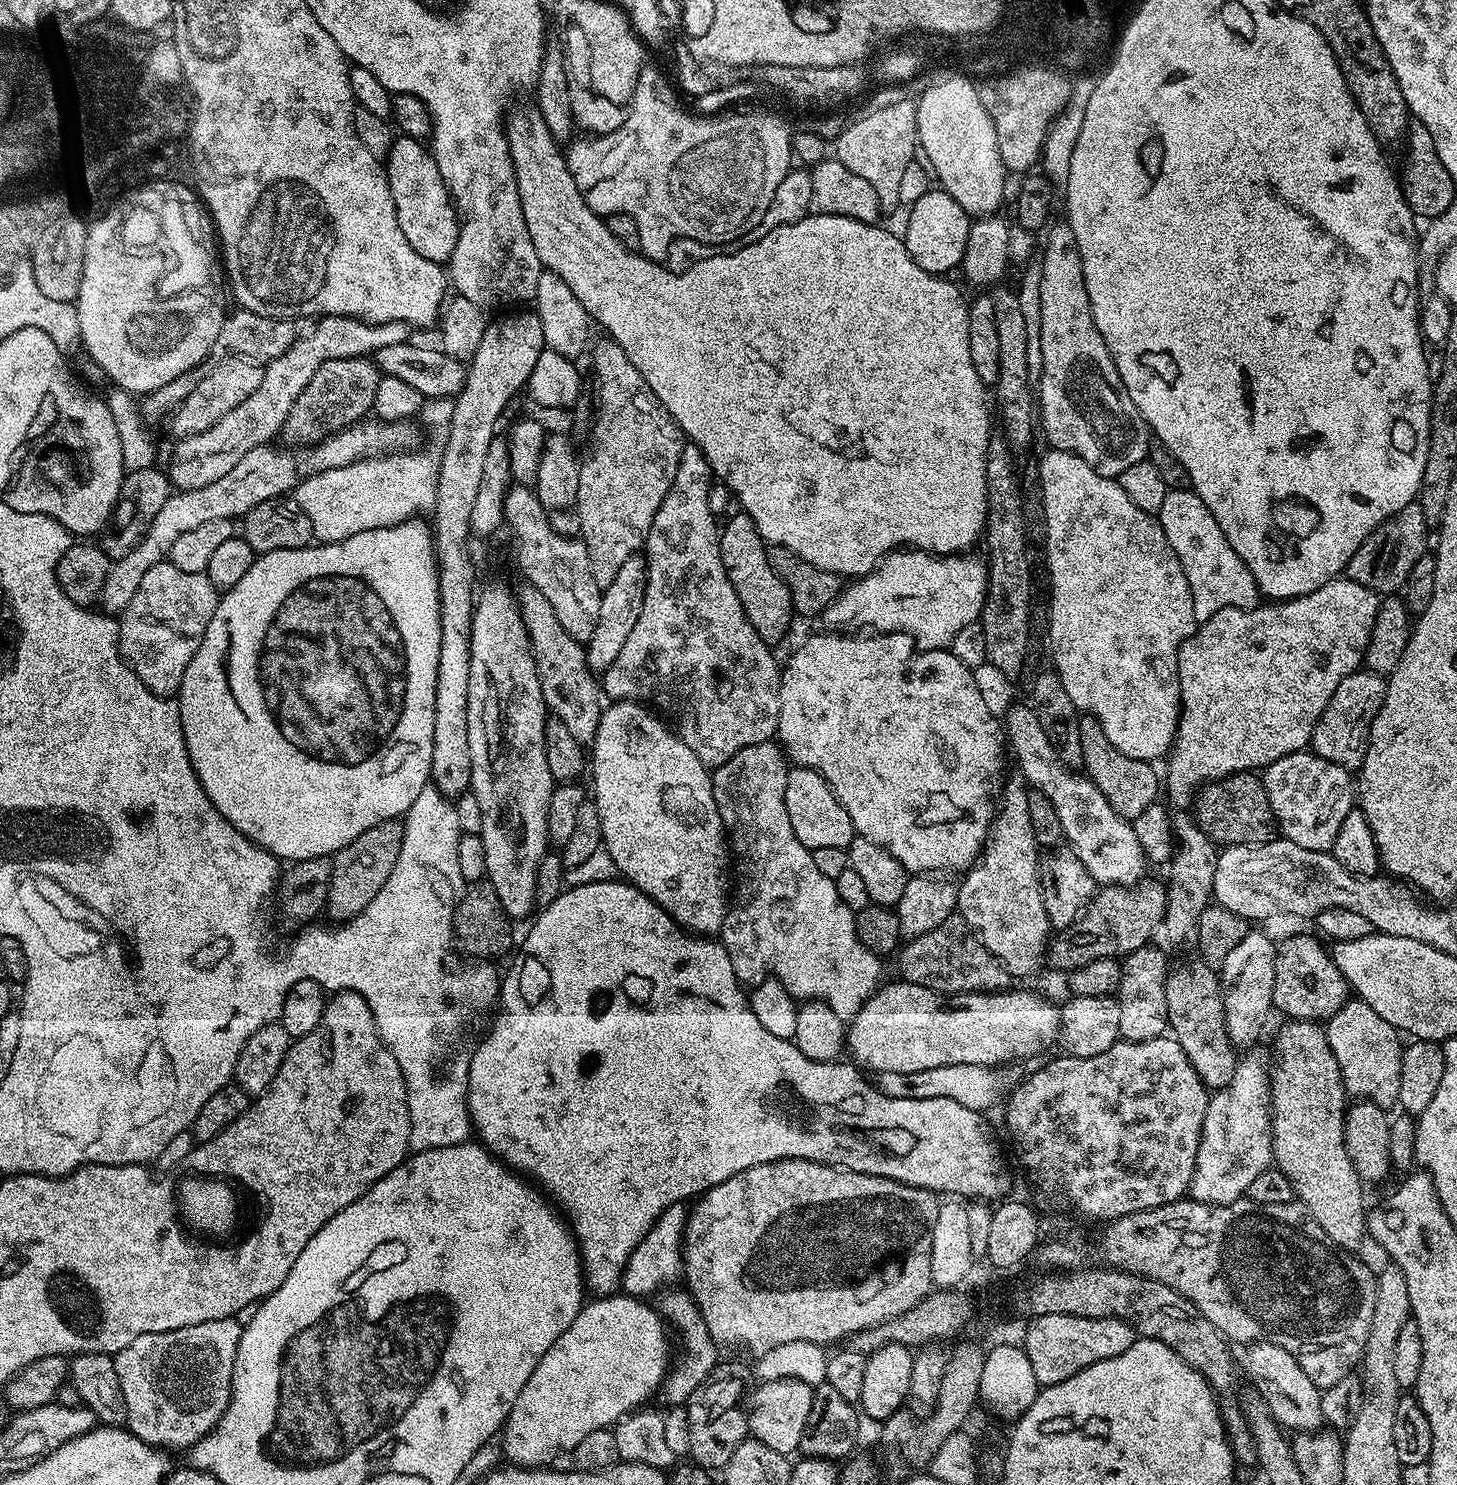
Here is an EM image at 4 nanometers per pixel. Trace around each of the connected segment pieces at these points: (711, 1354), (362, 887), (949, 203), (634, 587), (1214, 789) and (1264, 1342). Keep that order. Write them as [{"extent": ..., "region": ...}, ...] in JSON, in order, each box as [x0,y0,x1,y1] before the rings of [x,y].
[{"extent":[658,1290,718,1406],"region":[[[687,1290],[681,1292],[668,1292],[658,1303],[658,1311],[665,1321],[673,1329],[680,1331],[680,1340],[684,1343],[684,1353],[680,1356],[680,1361],[671,1365],[670,1371],[664,1377],[662,1393],[672,1406],[683,1405],[690,1398],[693,1390],[716,1369],[718,1357],[716,1357],[716,1348],[718,1341],[715,1336],[710,1334],[710,1330],[704,1321],[704,1315],[700,1313],[700,1308],[696,1304],[692,1293]]]},{"extent":[326,819,404,922],"region":[[[399,819],[378,822],[378,826],[370,826],[366,834],[358,834],[350,846],[338,850],[332,856],[332,877],[326,905],[326,916],[332,922],[352,920],[386,886],[386,878],[390,878],[390,870],[394,870],[394,862],[398,862],[398,854],[404,837],[404,825]]]},{"extent":[902,190,970,274],"region":[[[930,190],[907,209],[908,225],[902,231],[902,239],[910,258],[922,266],[922,270],[948,274],[951,268],[959,269],[964,262],[966,238],[970,217],[966,210],[950,194],[943,190]]]},{"extent":[586,554,648,673],"region":[[[635,554],[622,562],[614,582],[602,589],[598,606],[598,626],[594,626],[594,634],[586,642],[588,666],[593,673],[604,673],[614,662],[614,658],[618,658],[619,651],[626,643],[626,637],[630,635],[630,630],[634,630],[634,622],[638,622],[647,581],[648,561],[643,555]]]},{"extent":[1194,772,1277,846],"region":[[[1238,772],[1235,776],[1205,784],[1194,796],[1195,806],[1194,823],[1217,846],[1265,844],[1277,835],[1276,819],[1272,817],[1263,779],[1252,772]]]},{"extent":[1242,1338,1325,1433],"region":[[[1263,1338],[1247,1345],[1248,1357],[1242,1360],[1242,1368],[1248,1371],[1251,1387],[1257,1388],[1266,1398],[1266,1406],[1270,1406],[1270,1414],[1274,1414],[1276,1423],[1281,1429],[1293,1428],[1293,1433],[1315,1432],[1325,1423],[1320,1405],[1321,1389],[1306,1378],[1306,1370],[1298,1366],[1294,1354],[1290,1354],[1273,1340]]]}]

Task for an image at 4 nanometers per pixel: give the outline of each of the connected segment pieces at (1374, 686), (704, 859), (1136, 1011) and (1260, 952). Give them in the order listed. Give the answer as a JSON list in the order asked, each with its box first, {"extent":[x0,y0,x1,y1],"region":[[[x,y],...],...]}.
[{"extent":[1311,670,1388,770],"region":[[[1367,670],[1342,678],[1338,690],[1334,690],[1334,698],[1330,698],[1326,710],[1322,710],[1322,718],[1318,718],[1314,726],[1311,751],[1338,766],[1358,770],[1368,753],[1368,739],[1372,723],[1380,712],[1387,689],[1388,681],[1385,677]]]},{"extent":[590,700,730,938],"region":[[[631,700],[609,703],[600,713],[596,738],[590,745],[590,792],[596,795],[594,807],[600,819],[602,847],[614,858],[617,873],[662,906],[681,928],[708,938],[723,928],[724,915],[730,907],[730,880],[728,884],[724,877],[728,864],[730,868],[730,844],[714,802],[709,769],[663,723],[645,705]]]},{"extent":[1120,946,1170,1044],"region":[[[1145,946],[1123,957],[1120,969],[1120,1039],[1137,1044],[1165,1035],[1168,1027],[1168,1007],[1166,1006],[1166,978],[1170,971],[1168,956],[1160,948]]]},{"extent":[1219,930,1277,1050],"region":[[[1249,930],[1246,938],[1230,950],[1226,962],[1219,965],[1220,985],[1224,987],[1224,1009],[1226,1010],[1227,1033],[1231,1042],[1240,1050],[1248,1050],[1264,1032],[1268,1015],[1273,1015],[1274,966],[1276,965],[1277,941],[1264,932]]]}]

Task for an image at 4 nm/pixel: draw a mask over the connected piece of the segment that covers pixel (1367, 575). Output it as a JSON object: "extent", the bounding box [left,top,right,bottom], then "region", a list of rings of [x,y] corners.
{"extent":[1346,502,1430,594],"region":[[[1419,502],[1402,506],[1398,514],[1394,514],[1386,522],[1382,522],[1358,546],[1354,558],[1350,558],[1346,569],[1347,579],[1358,582],[1377,594],[1396,594],[1410,578],[1410,570],[1414,570],[1414,562],[1426,554],[1424,548],[1428,544],[1430,525],[1426,522],[1426,514],[1422,514]]]}

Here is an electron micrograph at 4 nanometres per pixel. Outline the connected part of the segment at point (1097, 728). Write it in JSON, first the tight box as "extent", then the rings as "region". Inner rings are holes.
{"extent":[1078,716,1162,821],"region":[[[1080,716],[1078,734],[1082,746],[1083,771],[1094,782],[1094,786],[1102,790],[1102,798],[1110,802],[1110,806],[1123,820],[1134,821],[1138,814],[1142,814],[1142,810],[1146,810],[1146,806],[1157,803],[1159,796],[1156,795],[1162,792],[1162,776],[1152,769],[1155,767],[1149,761],[1126,758],[1122,750],[1114,750],[1114,746],[1110,746],[1110,738],[1102,734],[1102,726],[1093,716]]]}

